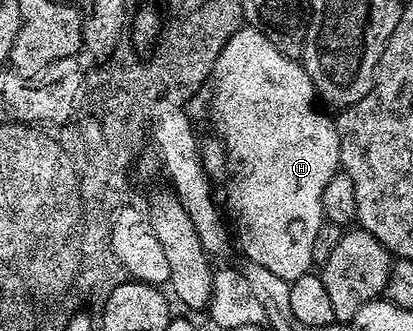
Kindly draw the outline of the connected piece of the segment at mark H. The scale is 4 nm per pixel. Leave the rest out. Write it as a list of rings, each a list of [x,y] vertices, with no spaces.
[[[242,26],[221,48],[209,80],[200,92],[200,102],[213,131],[213,136],[200,141],[201,163],[235,233],[235,244],[241,247],[242,257],[259,263],[278,278],[290,282],[299,278],[314,267],[312,246],[323,221],[323,186],[331,182],[341,167],[337,125],[317,109],[319,97],[304,64],[275,50],[259,30]]]

